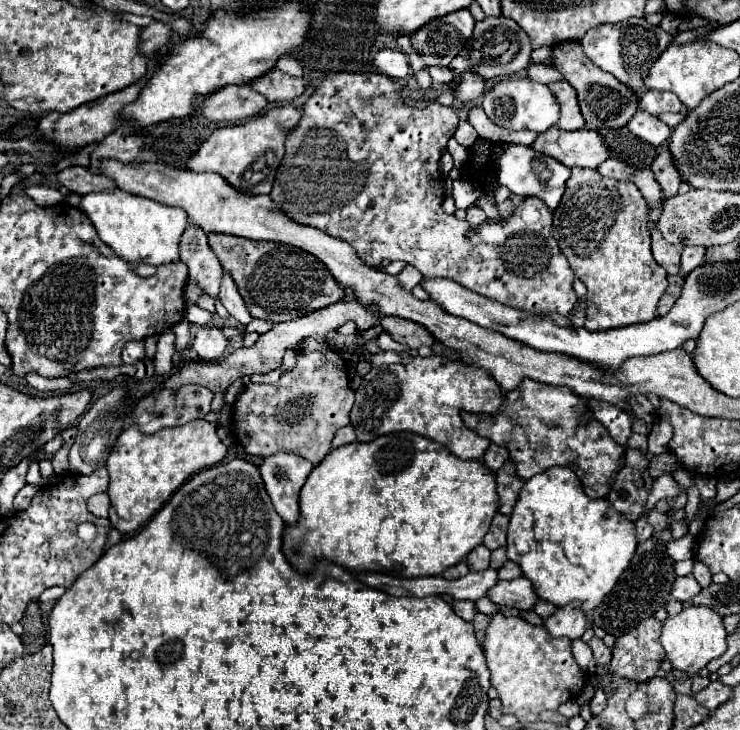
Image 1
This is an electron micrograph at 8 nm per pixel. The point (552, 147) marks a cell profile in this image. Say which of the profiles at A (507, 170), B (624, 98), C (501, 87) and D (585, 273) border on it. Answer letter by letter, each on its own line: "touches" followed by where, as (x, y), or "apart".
A: touches (550, 156)
B: touches (591, 129)
C: touches (546, 129)
D: touches (584, 167)

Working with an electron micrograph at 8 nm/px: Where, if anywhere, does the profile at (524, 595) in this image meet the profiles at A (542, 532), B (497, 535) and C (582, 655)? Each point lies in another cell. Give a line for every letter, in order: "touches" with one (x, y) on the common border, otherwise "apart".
A: touches (531, 585)
B: apart
C: apart

